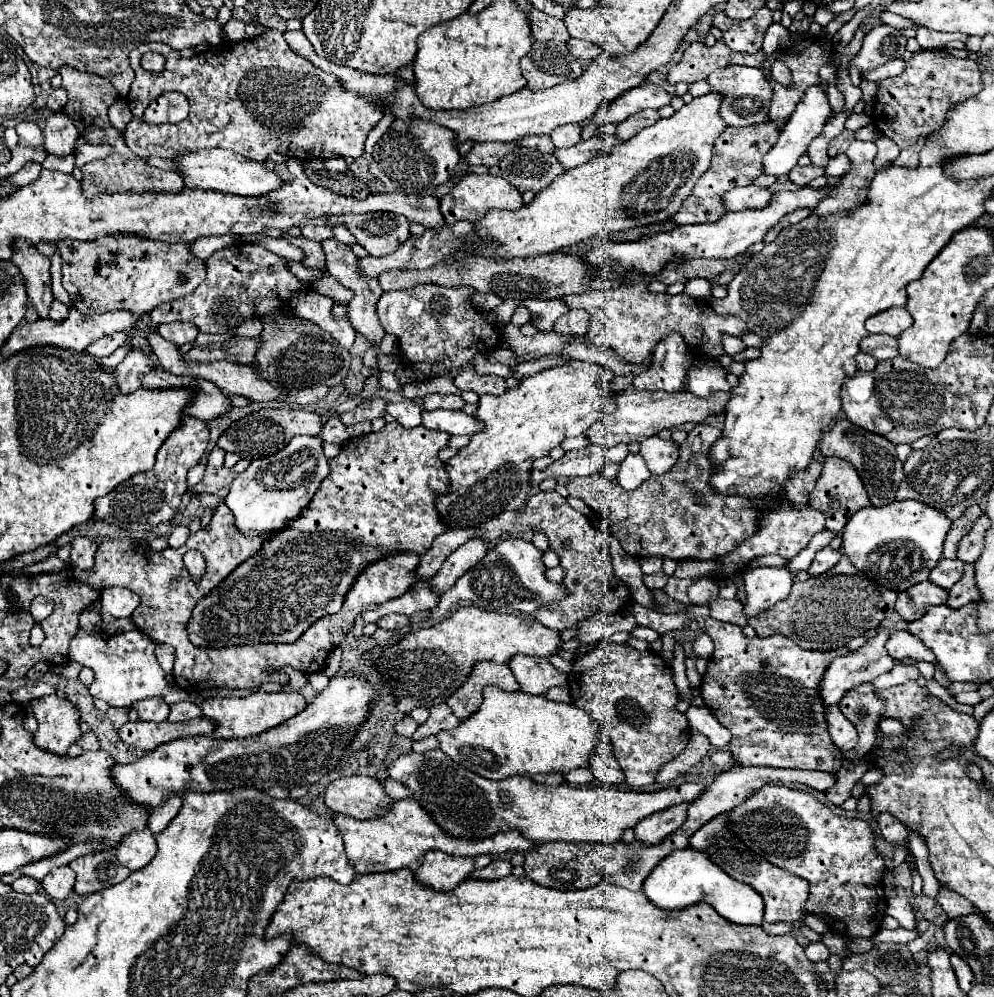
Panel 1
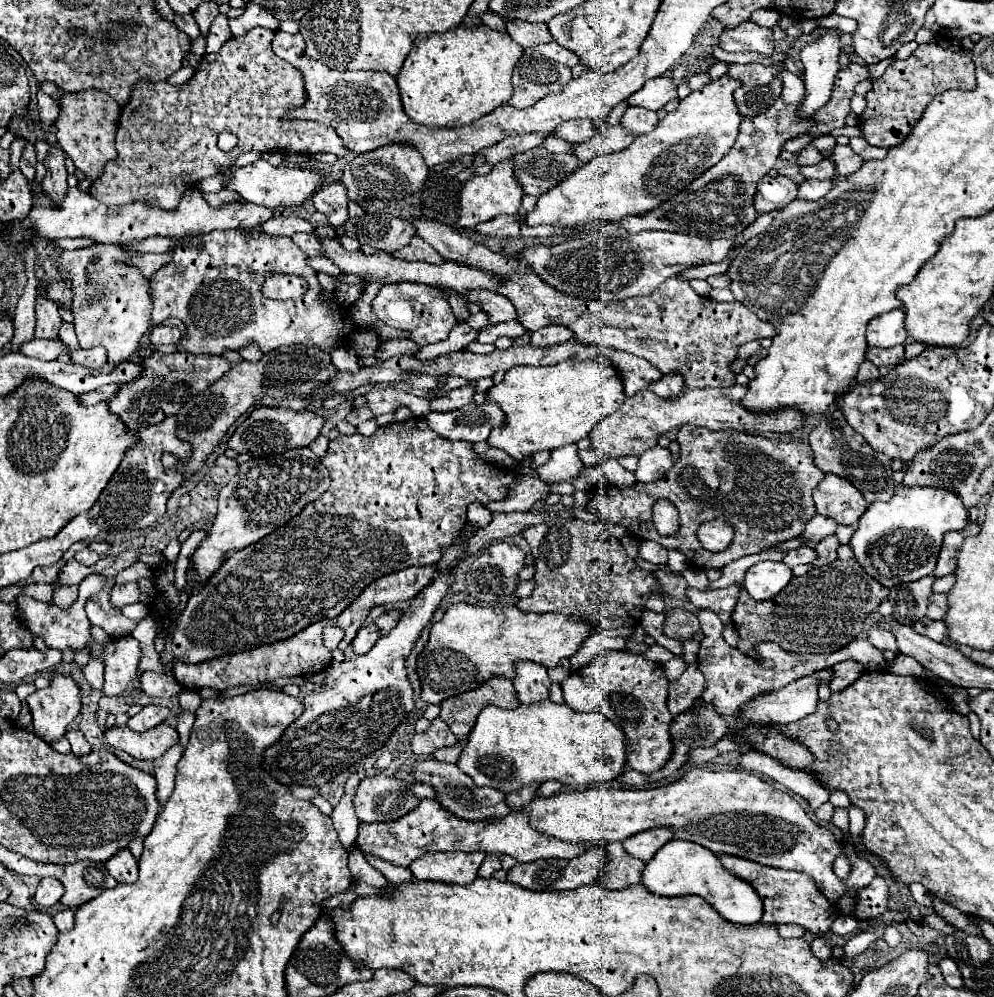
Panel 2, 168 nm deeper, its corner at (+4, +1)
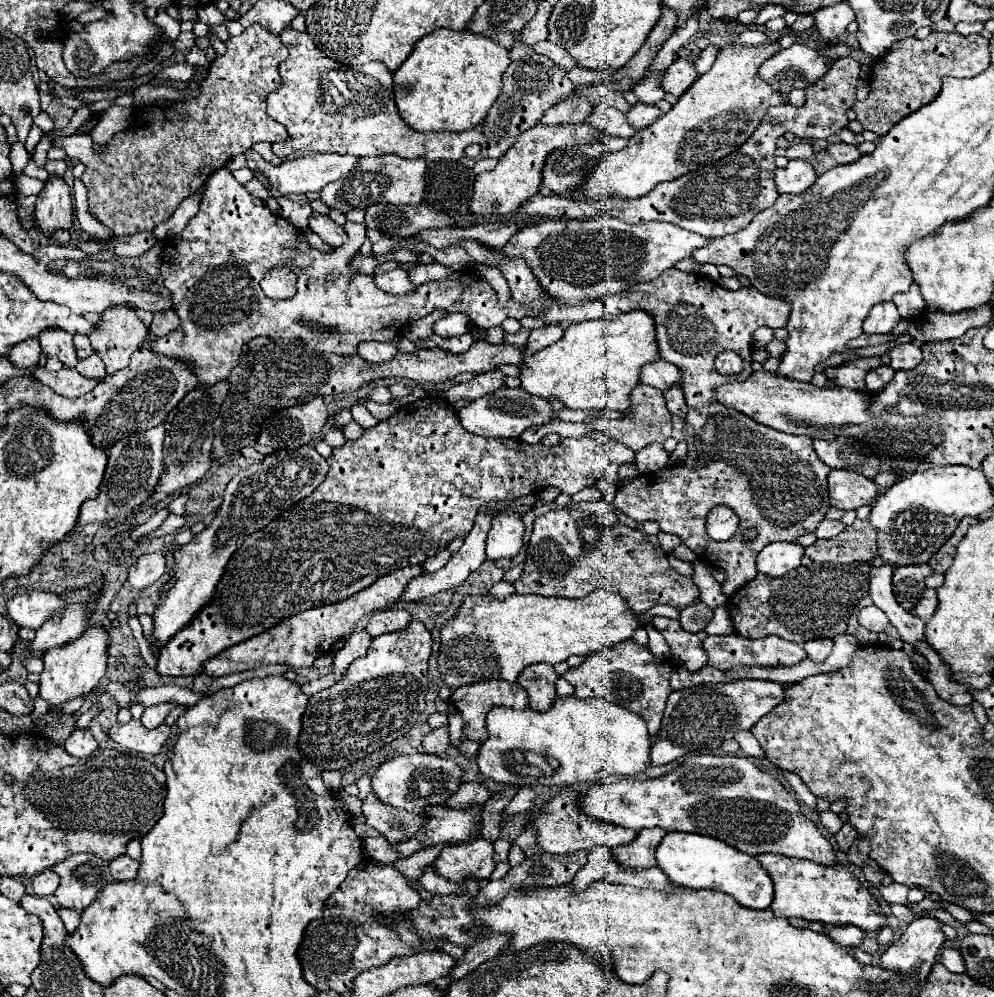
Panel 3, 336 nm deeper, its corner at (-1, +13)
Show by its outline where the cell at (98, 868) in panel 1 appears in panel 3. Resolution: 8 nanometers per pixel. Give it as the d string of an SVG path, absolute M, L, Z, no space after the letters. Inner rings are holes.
M74 854L54 864L54 872L60 874L60 886L54 892L58 904L78 912L82 912L96 894L112 882L108 862L94 854Z

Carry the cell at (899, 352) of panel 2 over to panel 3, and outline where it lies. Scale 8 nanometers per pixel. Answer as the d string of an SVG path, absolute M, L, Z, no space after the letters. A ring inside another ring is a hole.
M904 342L904 344L890 348L888 356L890 356L890 366L894 370L914 368L922 360L922 352L920 352L918 344L914 344L914 342Z

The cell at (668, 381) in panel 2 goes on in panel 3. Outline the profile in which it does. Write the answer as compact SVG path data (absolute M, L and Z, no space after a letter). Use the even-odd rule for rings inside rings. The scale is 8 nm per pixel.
M676 384L676 386L670 386L666 392L664 392L664 398L666 398L666 406L668 410L678 416L678 418L686 418L686 402L684 402L684 392L682 388Z

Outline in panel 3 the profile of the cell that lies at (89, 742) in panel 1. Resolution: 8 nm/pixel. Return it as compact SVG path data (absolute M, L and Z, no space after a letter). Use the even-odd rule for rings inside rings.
M74 728L70 738L64 742L64 748L70 756L86 758L98 748L98 742L96 742L96 738L92 736L92 732L88 728Z

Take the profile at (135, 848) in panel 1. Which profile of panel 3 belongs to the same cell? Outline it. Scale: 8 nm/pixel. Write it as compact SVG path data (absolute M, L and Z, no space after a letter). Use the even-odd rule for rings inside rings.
M122 854L110 862L110 872L116 880L130 880L130 878L134 880L134 876L138 874L138 868L140 868L140 862L132 860L128 854Z

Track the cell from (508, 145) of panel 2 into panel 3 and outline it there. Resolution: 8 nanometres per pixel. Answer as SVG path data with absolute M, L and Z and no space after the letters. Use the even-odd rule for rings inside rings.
M568 100L568 102L558 102L552 108L548 108L544 112L544 116L540 118L540 124L580 124L584 122L584 118L592 112L590 102L586 100Z

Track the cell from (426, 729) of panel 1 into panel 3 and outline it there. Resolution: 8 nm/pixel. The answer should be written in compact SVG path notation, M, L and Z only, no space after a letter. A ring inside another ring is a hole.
M440 726L440 728L434 728L428 732L428 736L424 736L424 742L422 742L424 750L428 754L444 754L450 746L450 730L448 726Z

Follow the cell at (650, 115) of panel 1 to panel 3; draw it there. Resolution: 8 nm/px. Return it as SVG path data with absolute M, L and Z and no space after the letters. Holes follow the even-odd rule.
M662 72L660 74L654 74L654 76L648 76L646 80L638 82L632 88L632 92L636 94L636 98L638 98L640 104L654 106L656 102L660 102L664 98L664 90L660 88L660 76L662 76Z

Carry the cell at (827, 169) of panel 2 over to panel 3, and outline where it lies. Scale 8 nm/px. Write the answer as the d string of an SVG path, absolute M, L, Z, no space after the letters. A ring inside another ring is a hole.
M844 142L830 144L826 148L826 154L832 156L838 164L848 164L848 162L854 162L854 160L858 160L862 156L862 152L856 146L850 146L850 144L844 144Z

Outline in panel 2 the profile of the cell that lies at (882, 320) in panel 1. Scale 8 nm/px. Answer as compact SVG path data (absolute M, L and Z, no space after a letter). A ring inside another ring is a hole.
M893 310L877 316L867 326L867 344L875 348L891 348L897 344L905 344L905 312Z

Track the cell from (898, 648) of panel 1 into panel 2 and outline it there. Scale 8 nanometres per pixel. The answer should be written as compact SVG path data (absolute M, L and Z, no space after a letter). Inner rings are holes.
M871 628L869 634L867 634L867 640L879 648L879 650L893 650L897 652L897 644L895 644L895 636L889 632L889 630L883 630L883 628Z

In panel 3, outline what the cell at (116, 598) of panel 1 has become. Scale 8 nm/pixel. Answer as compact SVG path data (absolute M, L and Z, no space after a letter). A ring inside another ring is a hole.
M152 552L152 554L144 554L138 558L138 562L134 566L128 568L128 584L132 588L146 588L154 582L158 582L166 572L166 560L164 560L164 552Z

